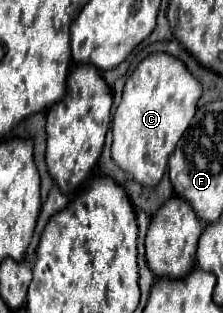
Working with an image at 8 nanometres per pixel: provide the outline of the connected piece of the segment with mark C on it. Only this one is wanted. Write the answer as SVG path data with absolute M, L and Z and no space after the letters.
M161 52L141 60L125 82L123 100L113 118L111 156L117 166L141 186L157 186L167 168L169 154L173 154L197 110L201 92L201 82L175 56Z

